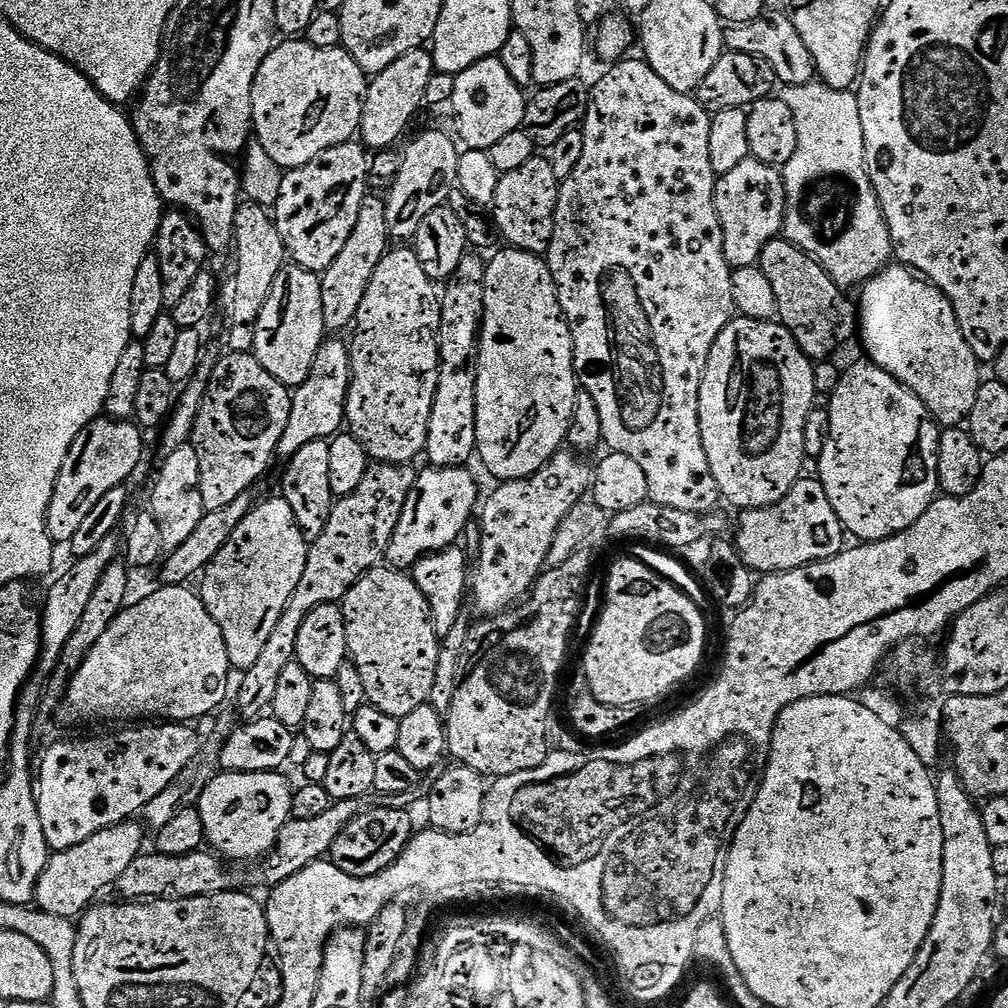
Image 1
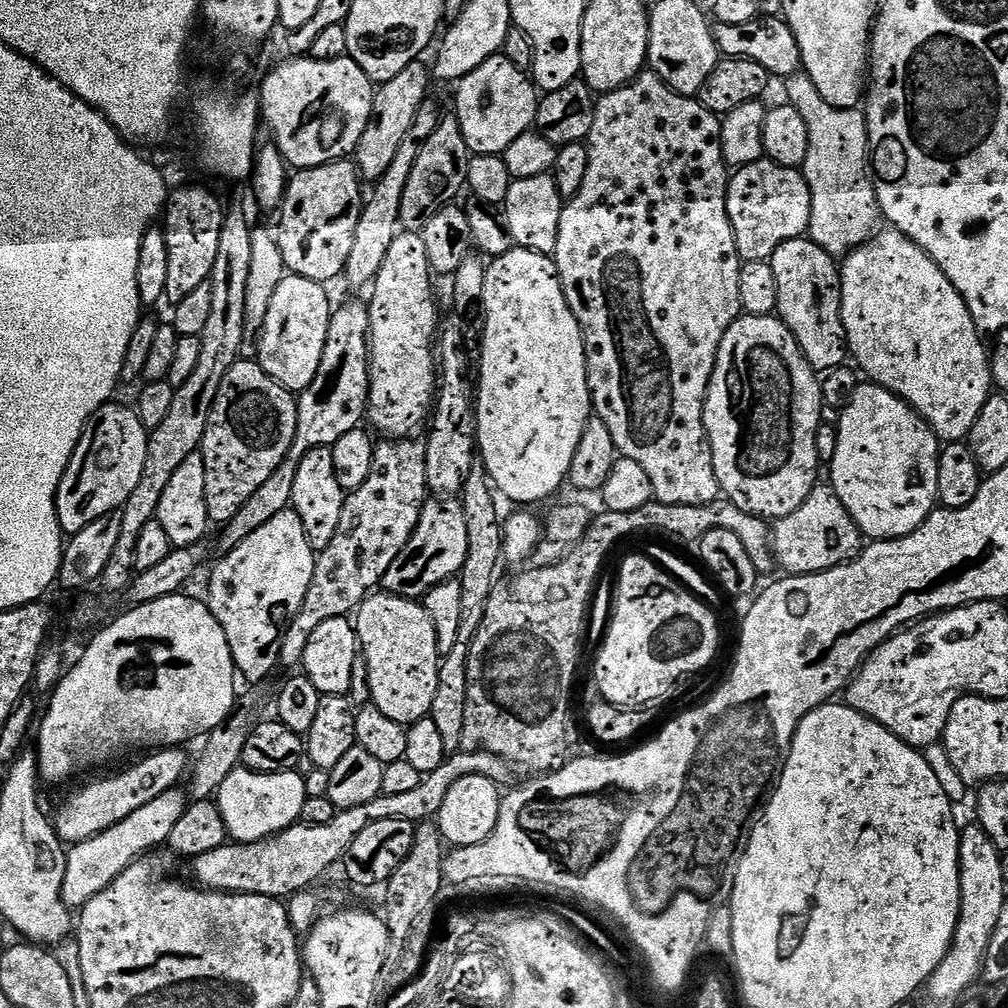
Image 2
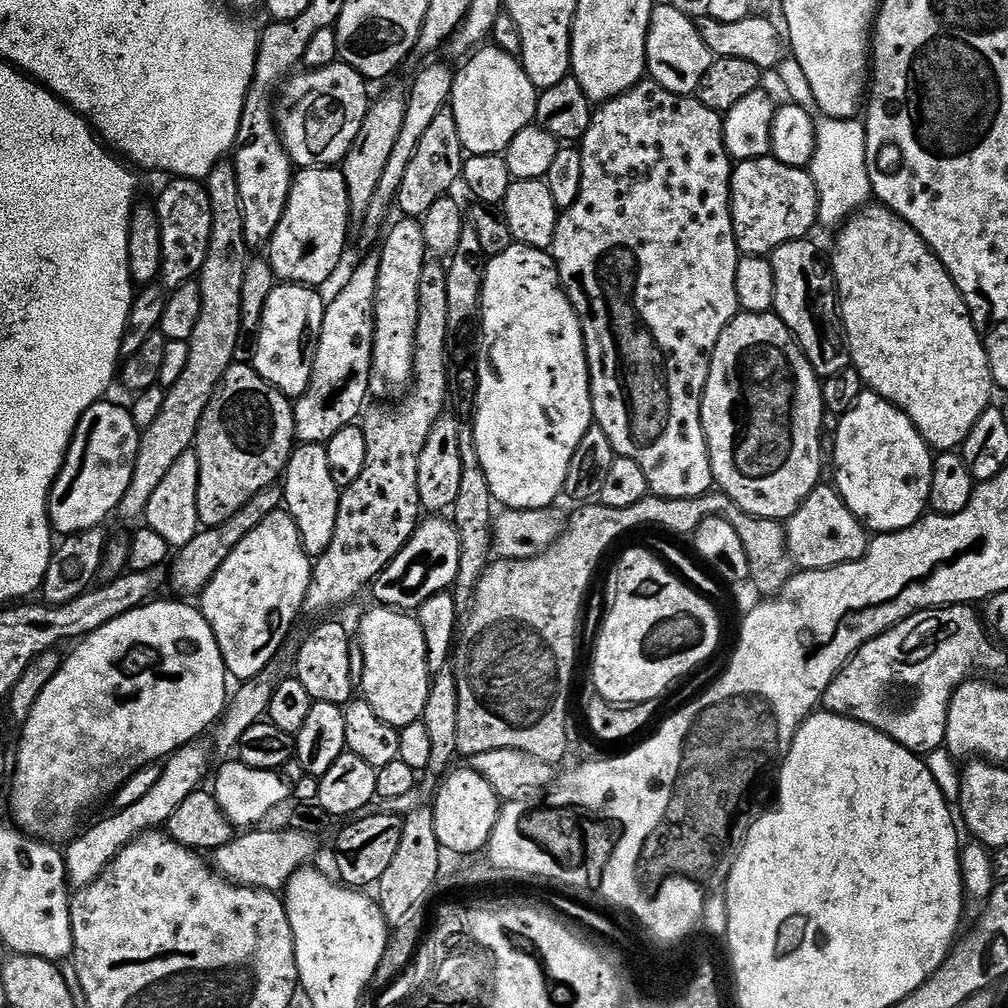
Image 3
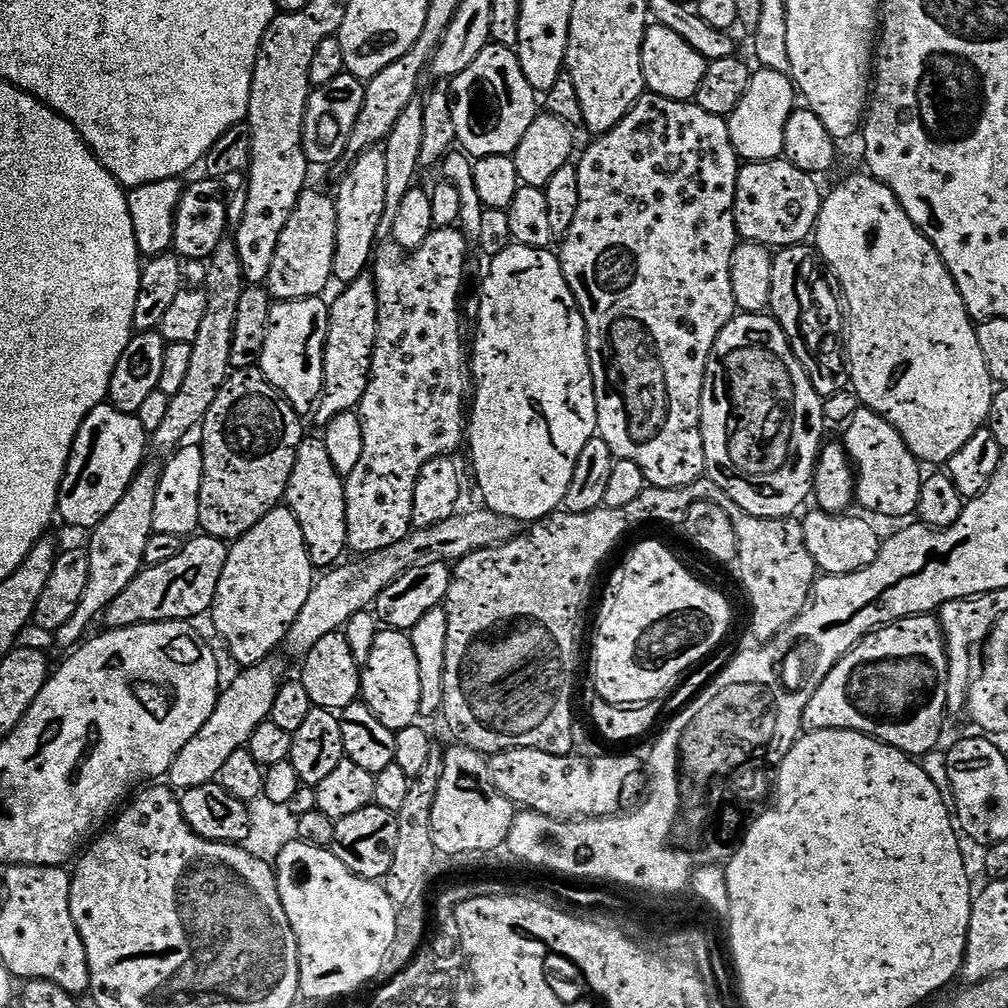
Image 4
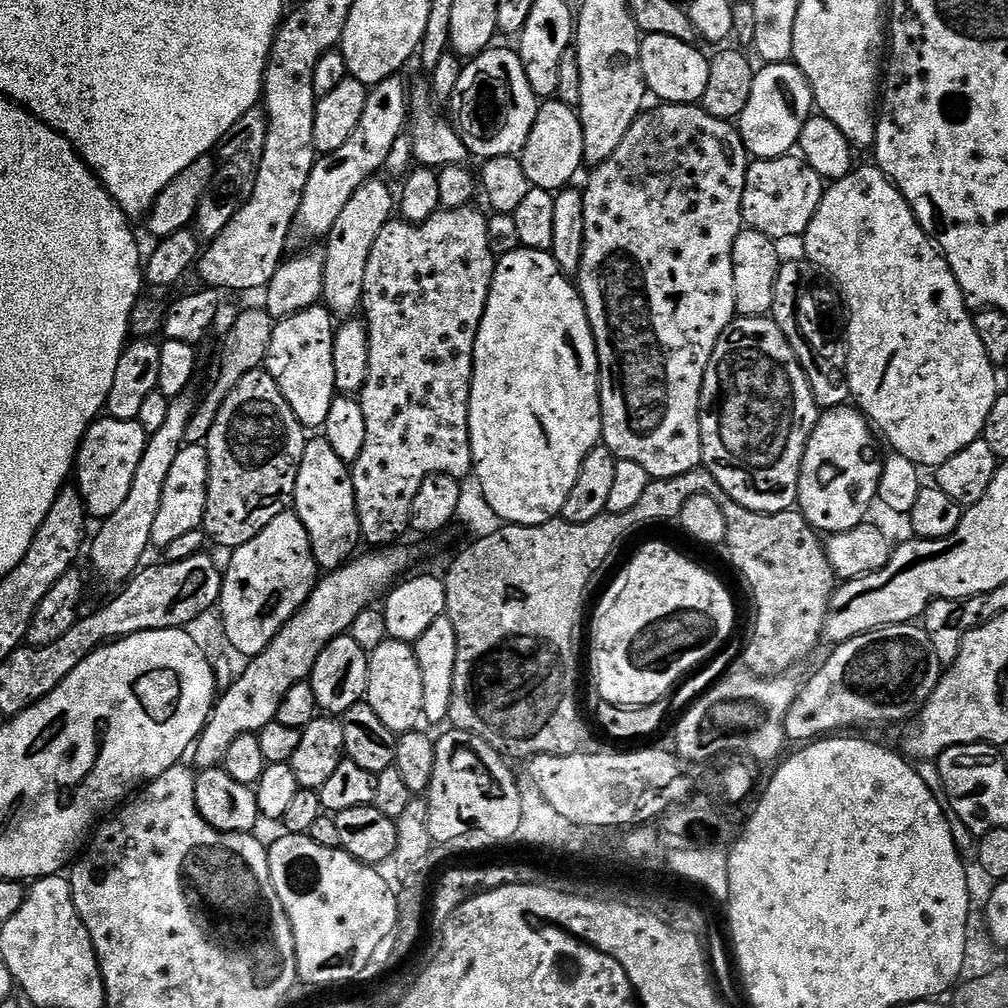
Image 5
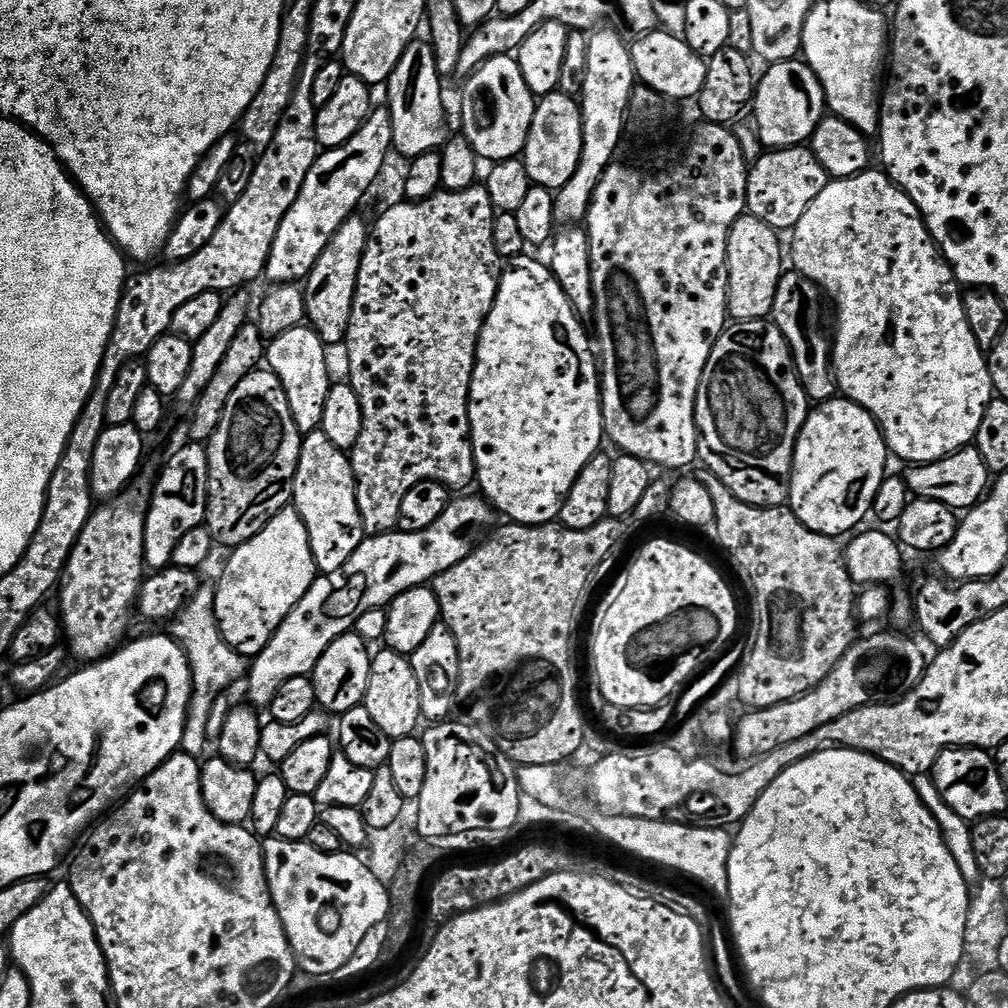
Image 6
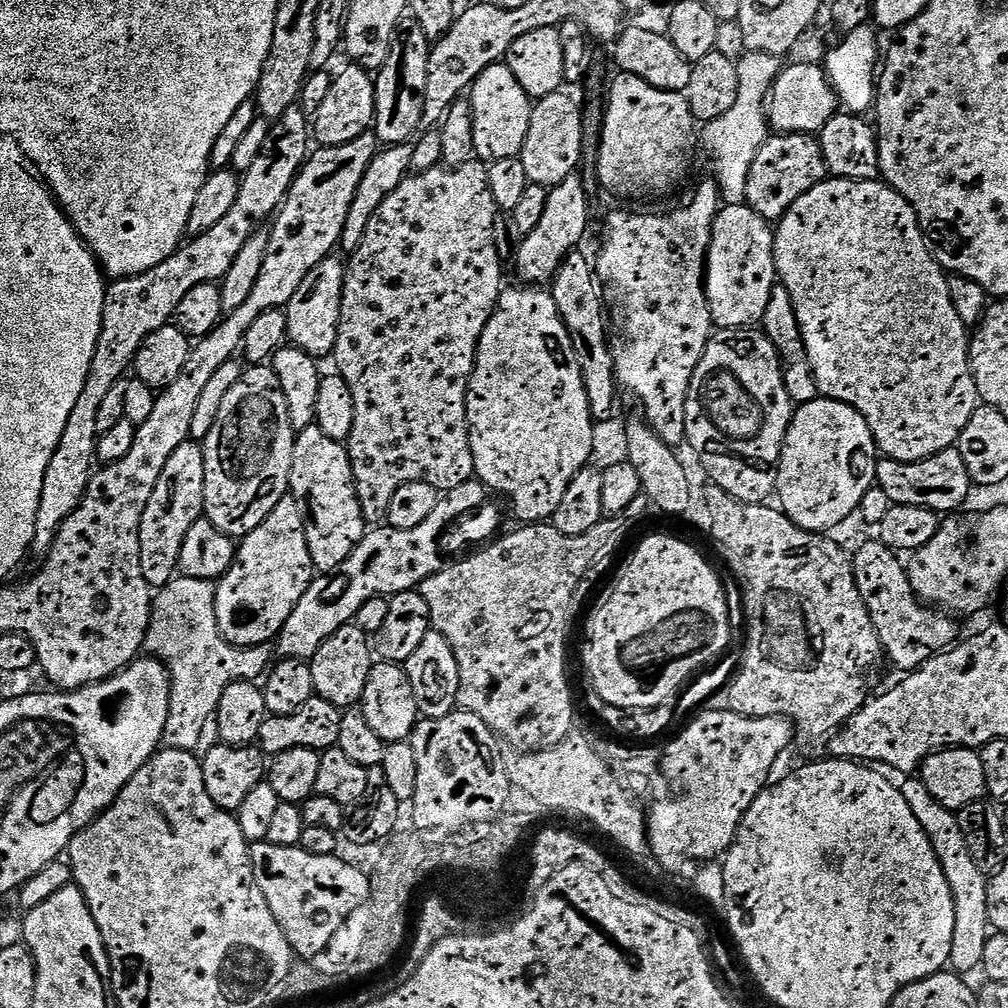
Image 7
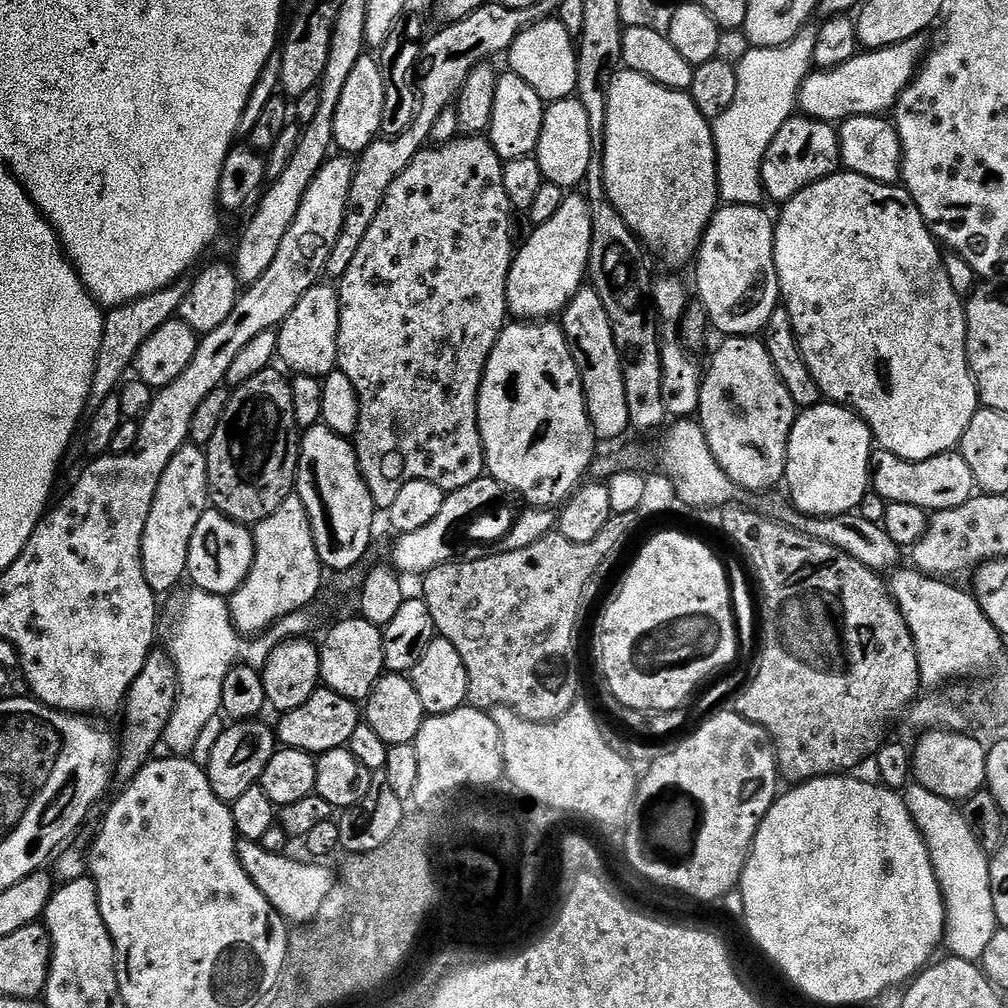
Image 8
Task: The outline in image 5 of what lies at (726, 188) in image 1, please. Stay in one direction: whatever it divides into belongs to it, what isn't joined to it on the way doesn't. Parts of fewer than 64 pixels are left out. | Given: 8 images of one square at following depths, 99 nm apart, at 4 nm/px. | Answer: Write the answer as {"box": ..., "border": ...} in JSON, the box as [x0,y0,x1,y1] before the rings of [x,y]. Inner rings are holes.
{"box":[742,154,825,242],"border":[[[789,154],[779,156],[773,160],[753,159],[748,165],[746,186],[742,194],[744,224],[747,225],[751,231],[766,234],[777,242],[788,240],[791,236],[796,236],[796,238],[803,237],[805,230],[810,226],[810,222],[818,210],[820,200],[824,197],[825,191],[825,181],[821,180],[820,175],[799,155]]]}

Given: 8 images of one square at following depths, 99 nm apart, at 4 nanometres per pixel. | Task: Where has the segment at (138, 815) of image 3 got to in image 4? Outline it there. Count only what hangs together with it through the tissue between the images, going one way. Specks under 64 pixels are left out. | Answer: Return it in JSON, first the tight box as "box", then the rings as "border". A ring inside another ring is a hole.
{"box":[166,658,282,790],"border":[[[269,658],[260,664],[245,667],[229,684],[227,681],[226,687],[217,695],[216,705],[206,726],[202,726],[202,730],[198,730],[198,734],[194,734],[194,738],[190,738],[190,742],[186,742],[186,746],[182,746],[178,758],[174,758],[166,777],[167,783],[173,789],[183,790],[213,783],[219,777],[222,766],[230,759],[230,754],[241,751],[247,745],[250,734],[254,734],[254,730],[258,730],[260,723],[271,717],[276,691],[280,689],[282,683],[280,668],[274,661],[275,659]]]}

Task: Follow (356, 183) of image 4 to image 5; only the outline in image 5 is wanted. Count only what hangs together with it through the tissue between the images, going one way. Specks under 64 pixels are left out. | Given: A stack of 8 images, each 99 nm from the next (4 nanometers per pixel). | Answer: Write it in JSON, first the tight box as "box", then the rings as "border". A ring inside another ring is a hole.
{"box":[322,178,394,318],"border":[[[373,178],[365,181],[354,190],[354,196],[346,202],[338,222],[330,229],[326,237],[328,245],[322,248],[324,253],[324,294],[323,303],[333,317],[348,318],[361,307],[364,298],[364,279],[366,262],[370,262],[370,250],[378,234],[394,216],[394,192]]]}

